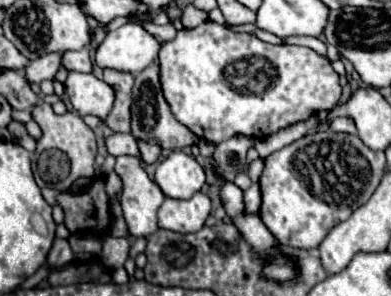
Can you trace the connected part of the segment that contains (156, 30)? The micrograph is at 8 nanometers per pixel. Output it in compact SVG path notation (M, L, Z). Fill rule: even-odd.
M139 22L143 28L147 28L153 36L157 36L161 42L169 42L169 40L173 40L175 38L175 34L177 34L177 30L173 28L173 26L159 26L159 24L143 24L143 22Z

